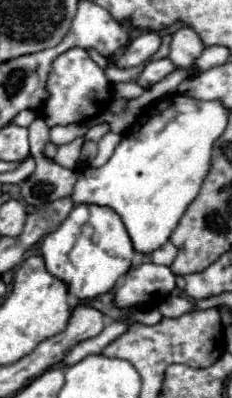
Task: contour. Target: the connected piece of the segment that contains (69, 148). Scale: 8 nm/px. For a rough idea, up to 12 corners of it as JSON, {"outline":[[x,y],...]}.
{"outline":[[84,138],[58,148],[56,162],[68,170],[76,170]]}

